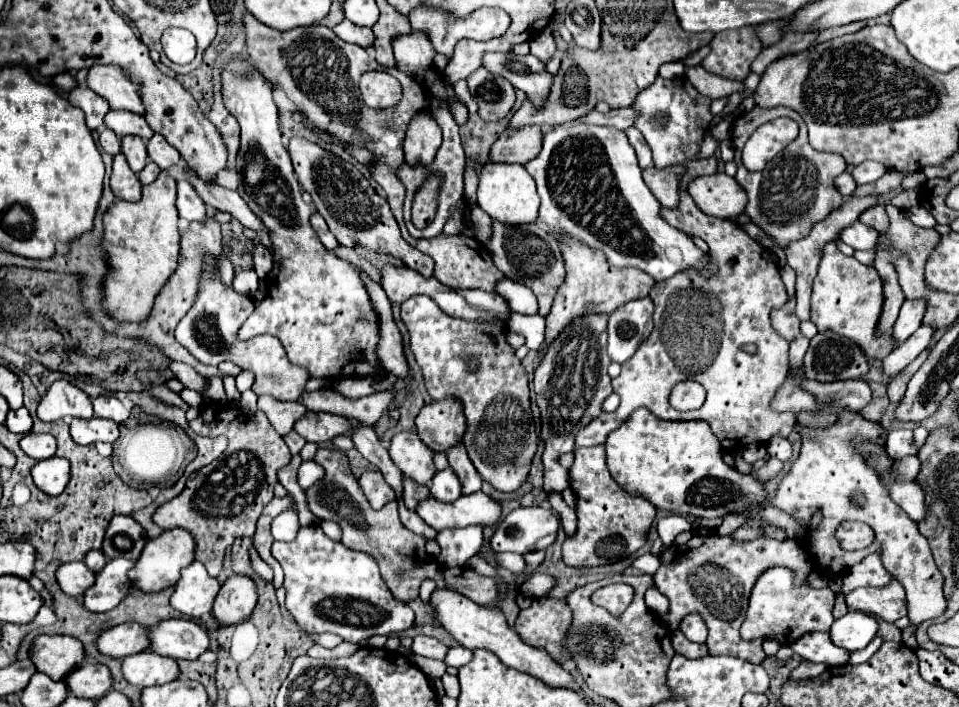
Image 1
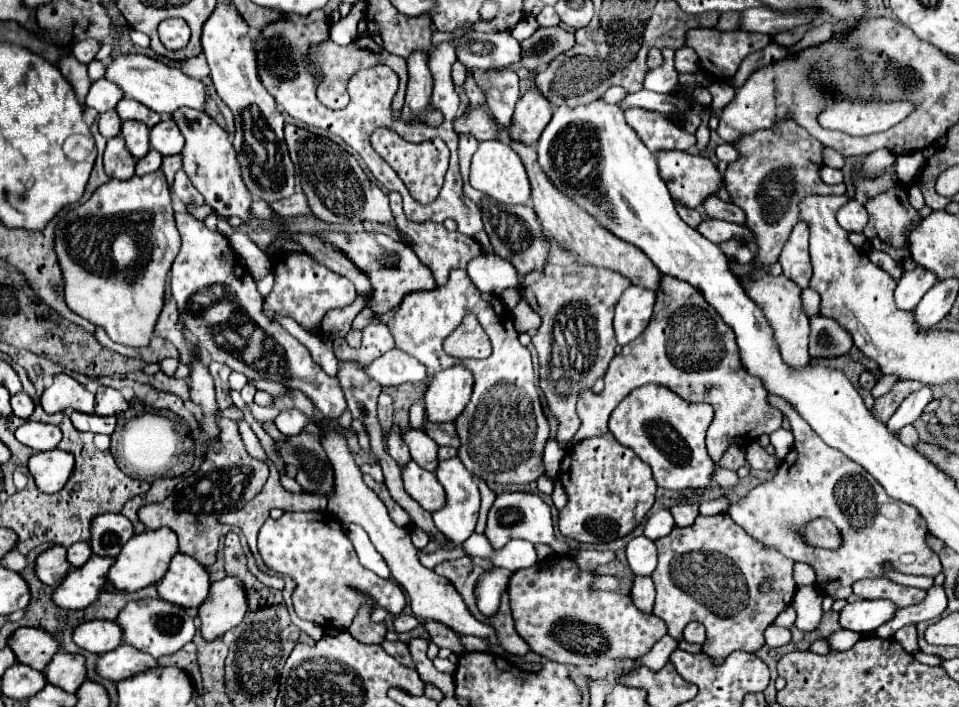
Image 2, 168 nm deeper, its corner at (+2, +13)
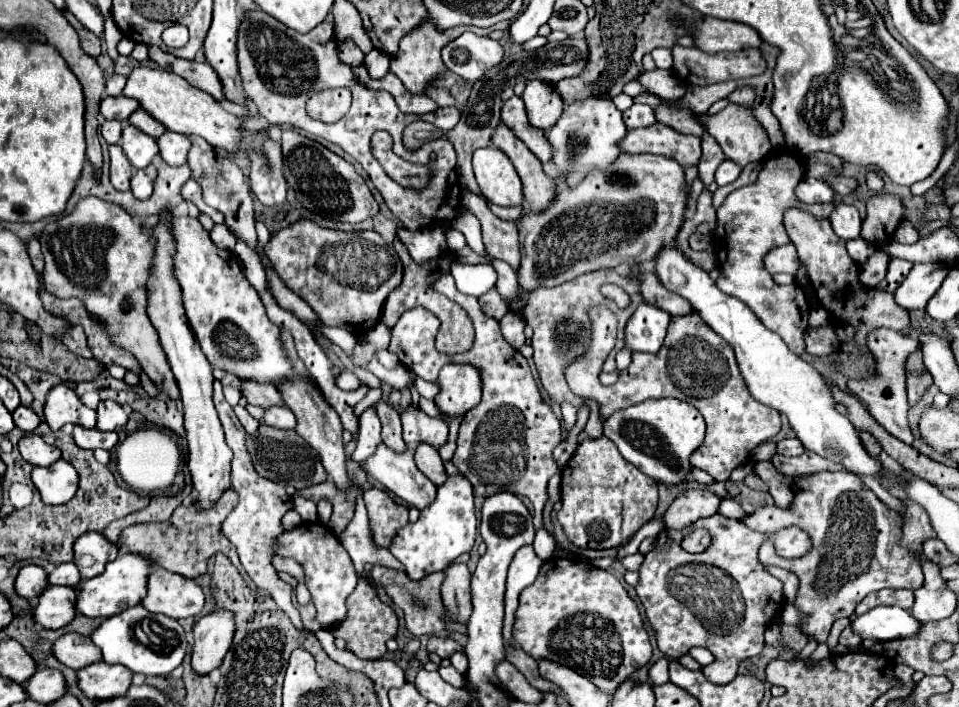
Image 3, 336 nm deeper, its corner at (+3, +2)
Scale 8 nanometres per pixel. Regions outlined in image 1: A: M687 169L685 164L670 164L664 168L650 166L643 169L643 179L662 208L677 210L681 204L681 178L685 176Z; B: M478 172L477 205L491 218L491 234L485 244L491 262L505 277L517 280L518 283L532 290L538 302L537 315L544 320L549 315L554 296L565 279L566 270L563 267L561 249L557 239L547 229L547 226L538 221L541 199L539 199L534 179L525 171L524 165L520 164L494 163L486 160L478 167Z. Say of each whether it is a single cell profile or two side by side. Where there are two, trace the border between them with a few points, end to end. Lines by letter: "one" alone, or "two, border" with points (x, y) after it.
A: one
B: two, border (491, 220), (496, 219), (508, 223), (537, 221)

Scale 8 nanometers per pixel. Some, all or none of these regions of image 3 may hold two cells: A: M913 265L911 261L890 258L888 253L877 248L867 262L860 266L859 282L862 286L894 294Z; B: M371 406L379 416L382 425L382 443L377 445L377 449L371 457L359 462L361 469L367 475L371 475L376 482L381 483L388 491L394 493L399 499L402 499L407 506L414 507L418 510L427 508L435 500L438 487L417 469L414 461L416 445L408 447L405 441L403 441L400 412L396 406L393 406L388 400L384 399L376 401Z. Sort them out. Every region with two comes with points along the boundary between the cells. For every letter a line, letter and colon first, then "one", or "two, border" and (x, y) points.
A: two, border (890, 258), (885, 276), (876, 287)
B: two, border (382, 441), (390, 448), (398, 451), (409, 447)

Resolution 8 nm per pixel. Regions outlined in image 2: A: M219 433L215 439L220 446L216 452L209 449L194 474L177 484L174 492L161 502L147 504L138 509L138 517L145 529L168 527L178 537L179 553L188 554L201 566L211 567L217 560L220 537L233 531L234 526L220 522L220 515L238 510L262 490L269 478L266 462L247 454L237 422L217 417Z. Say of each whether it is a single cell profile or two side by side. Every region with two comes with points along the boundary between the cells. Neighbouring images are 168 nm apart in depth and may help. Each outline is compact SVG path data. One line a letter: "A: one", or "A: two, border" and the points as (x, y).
A: one

